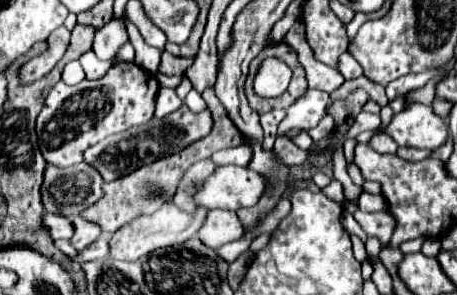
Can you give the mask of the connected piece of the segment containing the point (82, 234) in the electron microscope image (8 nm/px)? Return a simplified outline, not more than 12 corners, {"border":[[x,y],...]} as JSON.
{"border":[[76,216],[72,246],[88,248],[102,234],[100,226]]}

